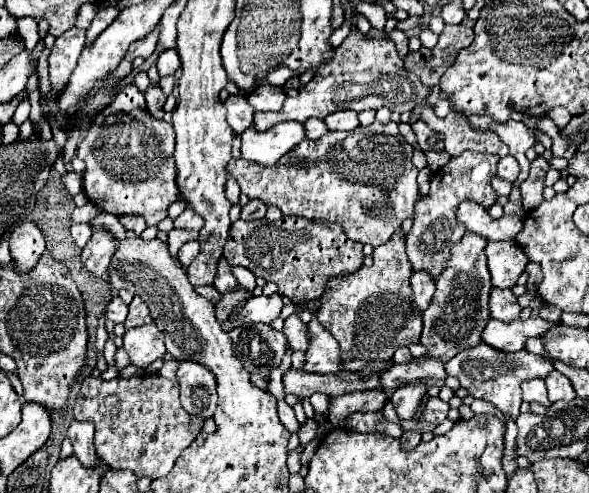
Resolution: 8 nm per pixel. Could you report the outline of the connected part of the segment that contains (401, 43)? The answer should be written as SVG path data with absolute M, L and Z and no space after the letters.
M393 30L393 32L389 32L387 36L395 42L397 54L399 54L401 58L407 58L407 54L409 54L409 48L407 48L407 34L405 34L403 30Z

